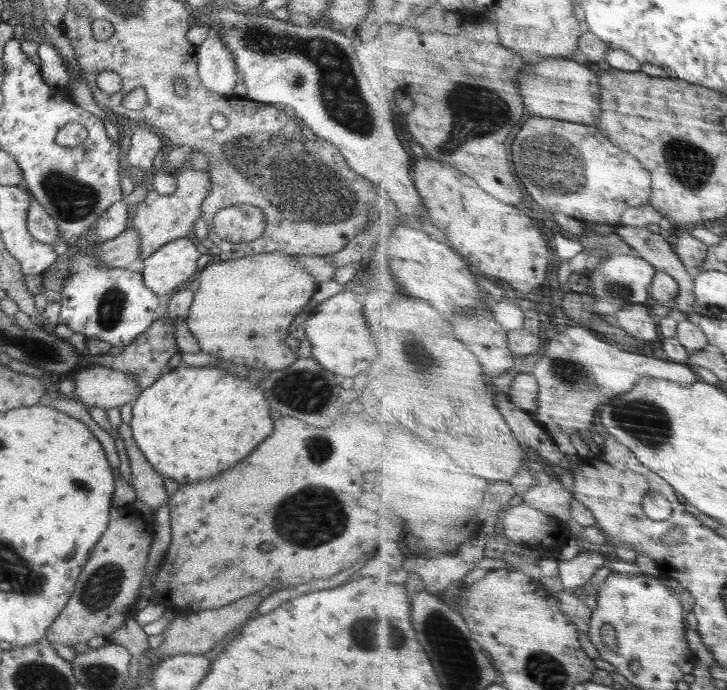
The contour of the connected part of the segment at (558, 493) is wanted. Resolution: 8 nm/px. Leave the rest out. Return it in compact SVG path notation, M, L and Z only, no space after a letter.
M560 480L560 484L547 484L543 486L536 482L519 500L530 503L549 515L570 520L574 518L571 502L574 502L575 499L573 488L564 486L562 480Z

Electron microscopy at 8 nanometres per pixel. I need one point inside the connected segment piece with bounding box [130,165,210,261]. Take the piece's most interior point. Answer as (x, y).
(158, 220)

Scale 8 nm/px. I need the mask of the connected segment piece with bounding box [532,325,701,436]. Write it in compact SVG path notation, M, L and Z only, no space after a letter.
M569 326L567 331L551 340L546 354L532 370L541 384L540 408L532 414L550 434L566 431L569 435L587 436L598 408L608 400L632 391L644 379L668 379L686 387L700 381L700 374L688 363L626 352L602 338L592 328Z

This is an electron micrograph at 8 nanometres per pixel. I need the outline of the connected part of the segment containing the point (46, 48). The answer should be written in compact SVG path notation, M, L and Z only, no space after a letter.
M48 43L39 44L37 55L40 58L39 69L46 84L58 88L64 88L70 84L72 74L54 45Z

